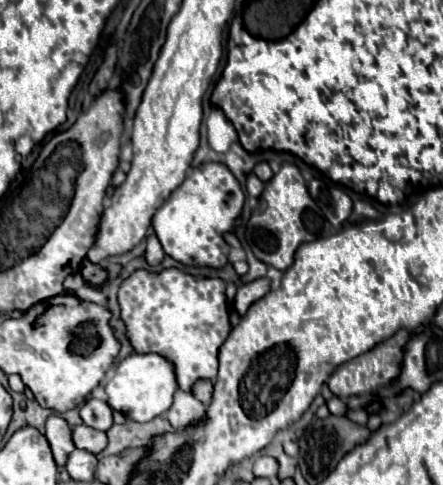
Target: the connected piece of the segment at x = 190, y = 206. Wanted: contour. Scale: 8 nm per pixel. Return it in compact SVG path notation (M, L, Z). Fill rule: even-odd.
M206 162L190 168L186 180L154 214L154 234L158 236L164 252L176 262L196 268L224 268L230 262L228 254L232 250L224 240L224 234L234 232L240 224L244 198L240 182L224 164Z

